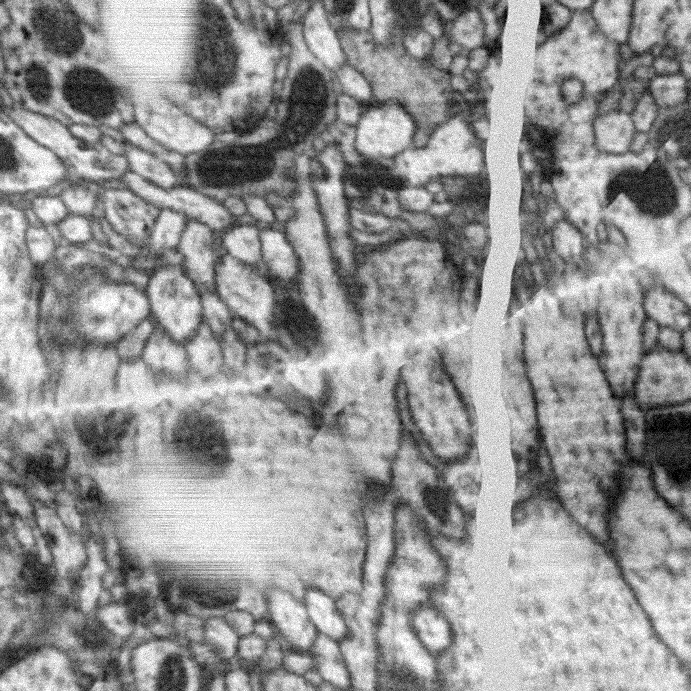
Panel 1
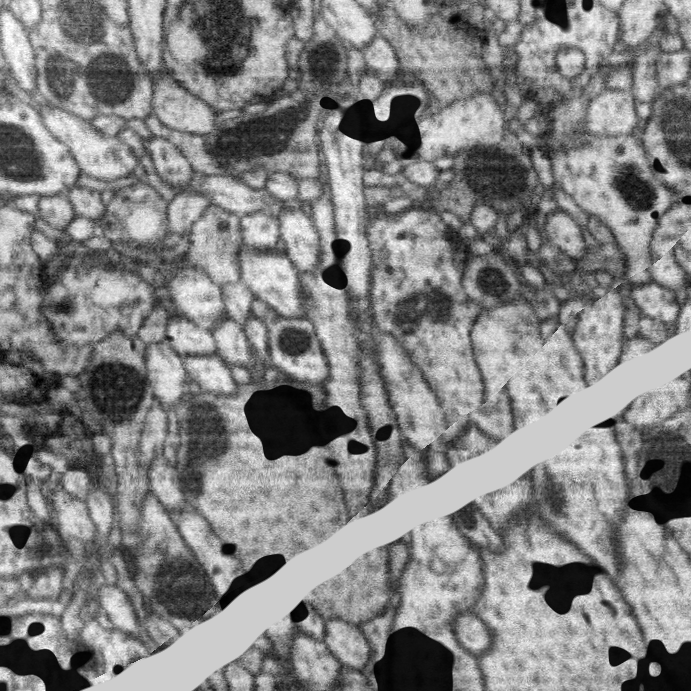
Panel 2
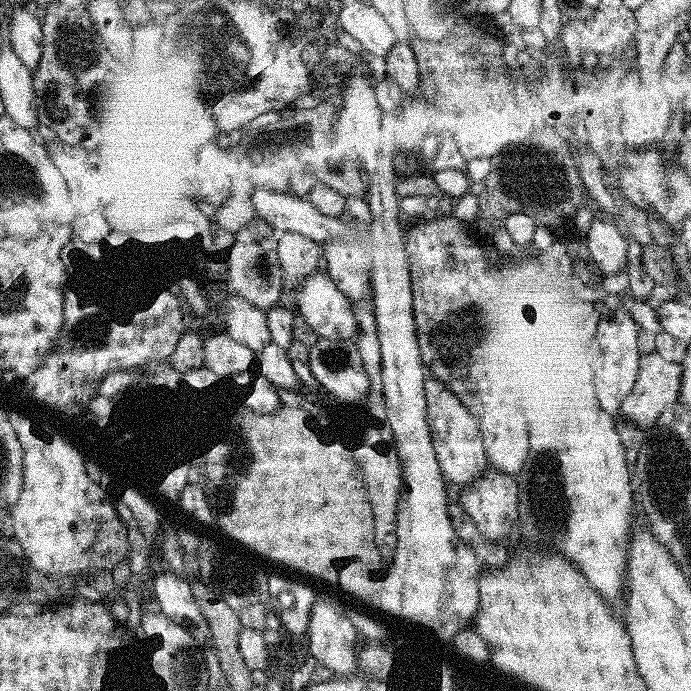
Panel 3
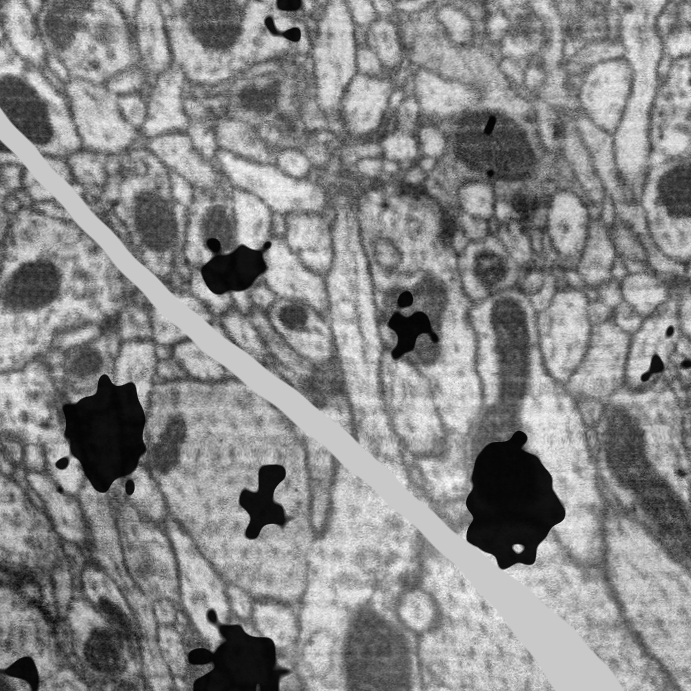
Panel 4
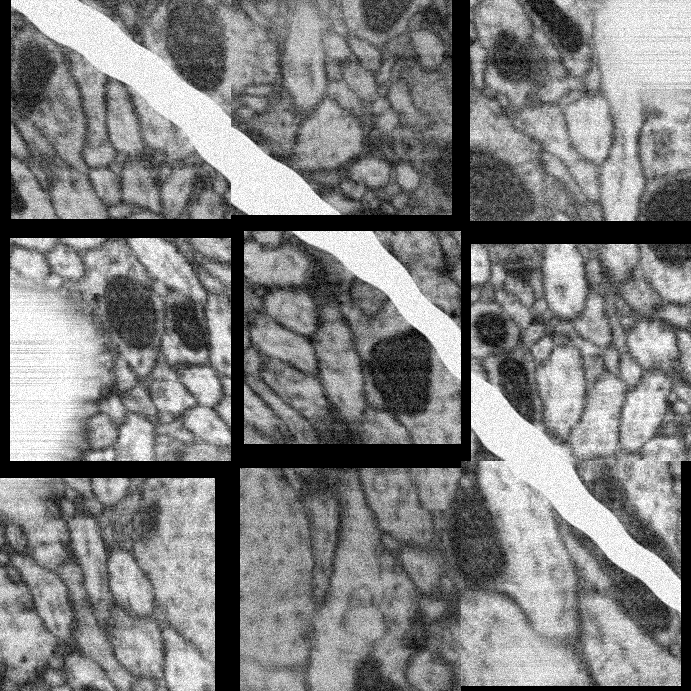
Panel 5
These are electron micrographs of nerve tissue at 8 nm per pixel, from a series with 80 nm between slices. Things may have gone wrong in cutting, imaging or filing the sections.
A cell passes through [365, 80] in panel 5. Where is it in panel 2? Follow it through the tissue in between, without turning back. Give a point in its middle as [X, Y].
[382, 59]

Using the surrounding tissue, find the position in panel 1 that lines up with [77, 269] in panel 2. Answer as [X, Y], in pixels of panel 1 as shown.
[76, 269]

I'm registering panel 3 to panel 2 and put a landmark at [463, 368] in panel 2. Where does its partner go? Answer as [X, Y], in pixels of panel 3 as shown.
[498, 381]

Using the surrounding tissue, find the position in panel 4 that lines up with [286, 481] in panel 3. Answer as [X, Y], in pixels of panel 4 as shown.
[219, 447]

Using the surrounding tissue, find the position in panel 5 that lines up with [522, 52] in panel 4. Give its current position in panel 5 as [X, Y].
[506, 84]

